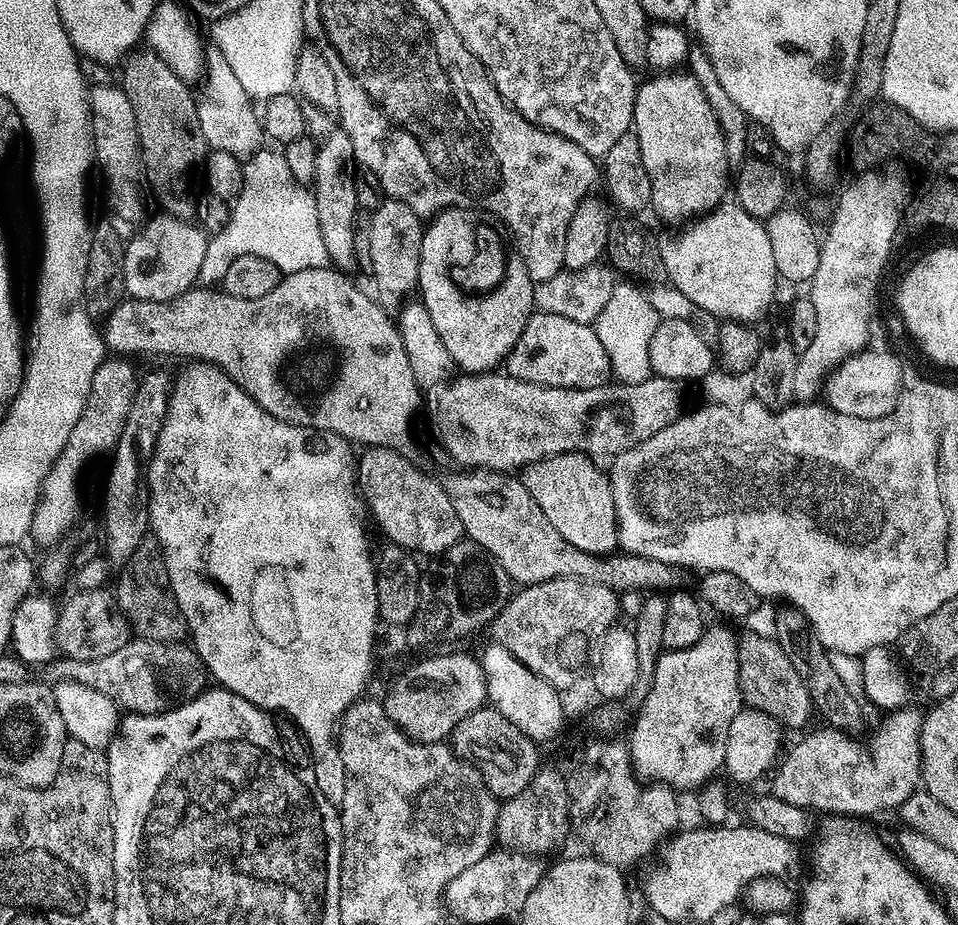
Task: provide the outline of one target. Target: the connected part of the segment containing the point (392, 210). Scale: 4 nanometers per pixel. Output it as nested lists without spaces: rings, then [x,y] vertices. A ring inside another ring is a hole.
[[[385,198],[376,212],[369,217],[368,254],[376,284],[377,301],[386,310],[397,309],[401,296],[419,283],[421,238],[424,236],[422,217],[414,214],[401,200]]]

